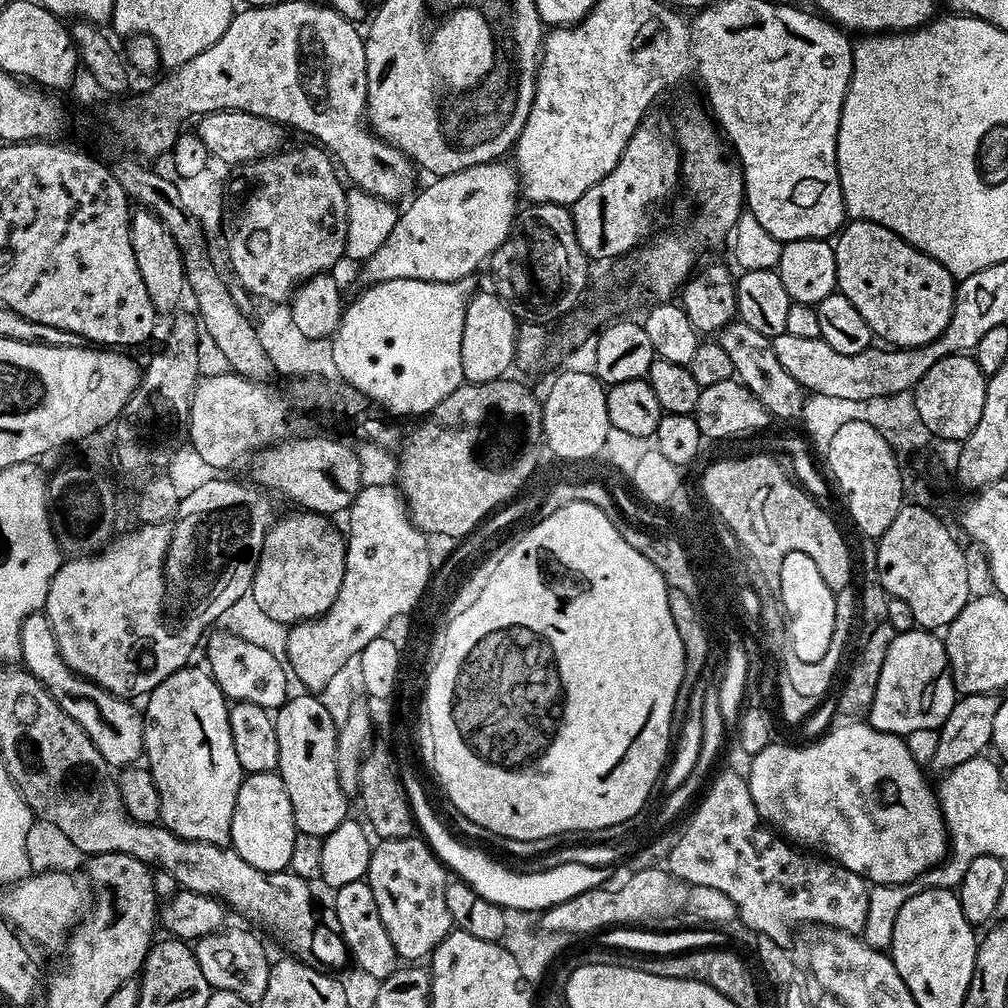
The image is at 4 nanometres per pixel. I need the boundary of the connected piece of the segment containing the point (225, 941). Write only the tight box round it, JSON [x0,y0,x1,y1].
[194,926,270,1006]

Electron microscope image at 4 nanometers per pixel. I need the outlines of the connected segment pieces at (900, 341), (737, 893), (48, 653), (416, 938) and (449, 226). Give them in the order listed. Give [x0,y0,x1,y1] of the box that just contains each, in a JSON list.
[[834,219,957,348],[666,772,870,946],[20,616,144,770],[366,834,454,962],[363,164,522,284]]

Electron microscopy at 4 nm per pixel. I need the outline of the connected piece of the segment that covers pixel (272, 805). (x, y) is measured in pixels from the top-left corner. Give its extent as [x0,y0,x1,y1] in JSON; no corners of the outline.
[230,772,296,872]

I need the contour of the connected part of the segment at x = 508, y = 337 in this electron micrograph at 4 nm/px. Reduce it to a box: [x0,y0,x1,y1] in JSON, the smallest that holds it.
[462,291,518,384]

